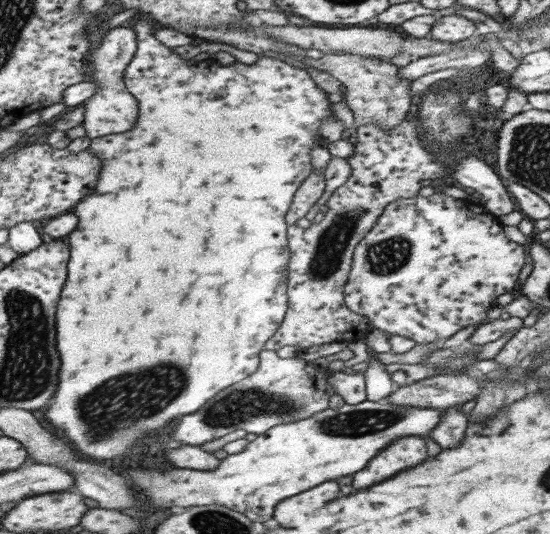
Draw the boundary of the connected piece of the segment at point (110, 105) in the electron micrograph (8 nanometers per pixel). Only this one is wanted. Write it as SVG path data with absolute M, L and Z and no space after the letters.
M127 27L107 30L95 49L87 53L86 66L91 67L91 79L96 83L95 91L81 104L82 127L89 139L129 131L137 117L137 100L126 90L122 77L125 67L136 50L136 33Z

